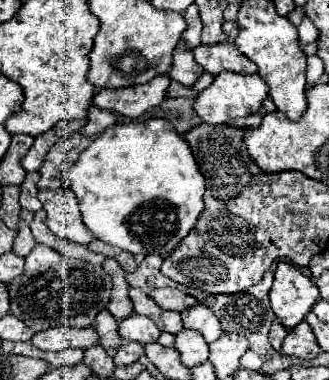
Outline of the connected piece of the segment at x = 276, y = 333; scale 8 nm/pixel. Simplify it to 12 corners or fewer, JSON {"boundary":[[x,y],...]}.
{"boundary":[[275,321],[269,331],[273,349],[281,351],[287,329]]}

